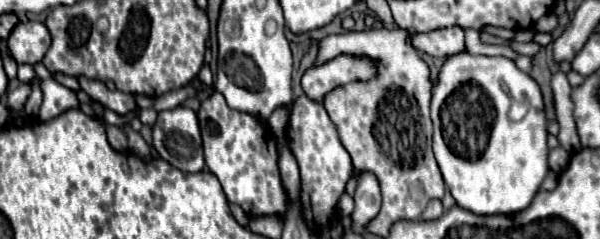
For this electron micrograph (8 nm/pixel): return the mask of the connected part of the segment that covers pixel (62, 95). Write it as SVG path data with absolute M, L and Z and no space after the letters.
M35 63L33 69L35 69L35 73L41 81L41 89L43 89L43 105L39 111L41 121L49 121L53 117L59 117L61 113L65 113L69 109L79 109L77 95L71 89L57 83L53 79L53 75L41 63Z

